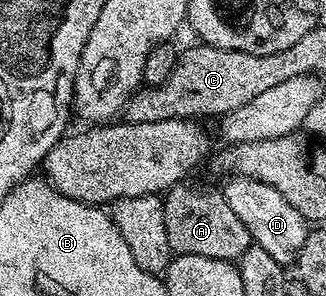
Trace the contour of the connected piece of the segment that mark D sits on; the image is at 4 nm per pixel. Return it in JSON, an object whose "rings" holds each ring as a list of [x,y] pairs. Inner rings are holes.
{"rings":[[[230,176],[227,181],[226,188],[224,187],[226,201],[228,206],[232,206],[240,222],[248,226],[251,241],[268,250],[268,254],[272,254],[276,262],[284,266],[293,265],[300,254],[300,246],[304,246],[308,231],[308,221],[302,217],[300,210],[296,210],[296,206],[292,206],[292,202],[288,202],[288,198],[284,198],[284,194],[276,190],[276,186],[268,186],[268,182],[247,176]]]}

